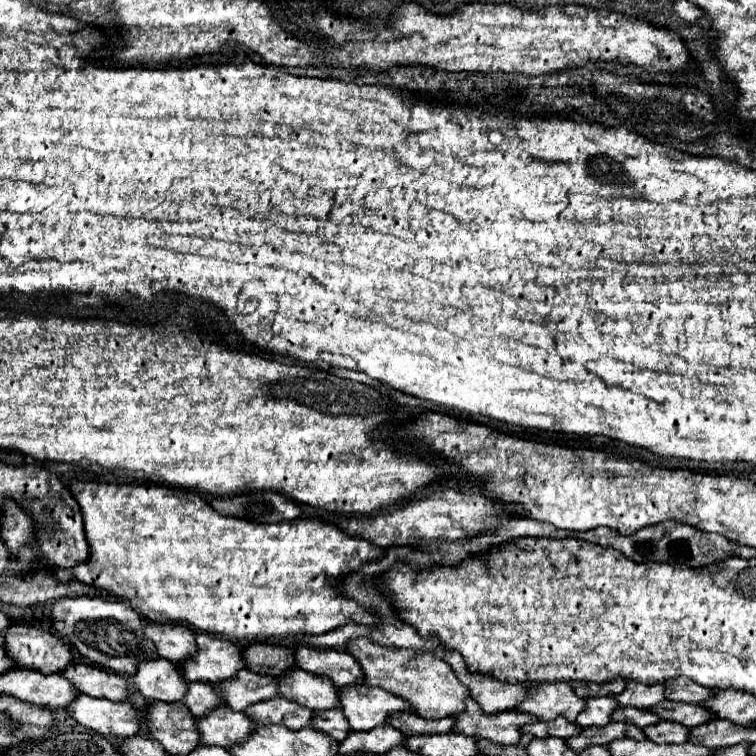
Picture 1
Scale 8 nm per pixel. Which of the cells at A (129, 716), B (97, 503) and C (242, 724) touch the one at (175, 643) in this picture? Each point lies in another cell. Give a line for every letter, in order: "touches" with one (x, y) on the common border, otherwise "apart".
A: apart
B: touches (184, 623)
C: apart

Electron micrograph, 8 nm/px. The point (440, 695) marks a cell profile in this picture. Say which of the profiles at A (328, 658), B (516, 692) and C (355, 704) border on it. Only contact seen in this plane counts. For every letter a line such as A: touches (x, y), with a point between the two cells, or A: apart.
A: touches (359, 664)
B: touches (456, 674)
C: touches (381, 688)

